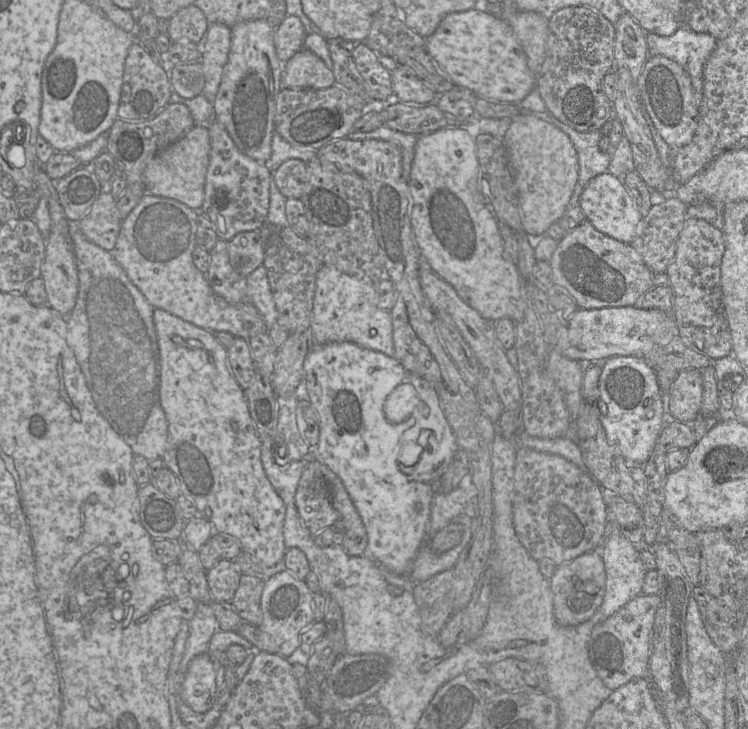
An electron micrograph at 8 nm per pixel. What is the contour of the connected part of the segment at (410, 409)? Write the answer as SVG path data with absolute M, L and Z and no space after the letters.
M401 383L386 398L383 412L387 421L398 424L410 418L416 408L422 416L429 415L430 409L420 400L415 387Z

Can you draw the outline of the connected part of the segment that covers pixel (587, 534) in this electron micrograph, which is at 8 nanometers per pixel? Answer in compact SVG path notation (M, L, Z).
M518 447L516 453L512 512L516 536L529 555L536 561L550 559L557 567L593 551L602 540L608 519L606 493L586 470L558 455L526 447Z

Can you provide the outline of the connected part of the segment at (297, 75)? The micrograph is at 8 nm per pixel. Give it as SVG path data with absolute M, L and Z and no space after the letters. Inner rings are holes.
M302 48L284 64L282 89L327 89L333 85L332 70L310 50Z

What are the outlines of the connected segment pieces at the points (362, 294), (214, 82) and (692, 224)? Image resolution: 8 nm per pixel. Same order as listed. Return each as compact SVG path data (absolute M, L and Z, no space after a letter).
M323 264L316 276L316 288L310 323L313 345L353 342L387 356L394 356L391 312L378 307L376 283L369 277L356 277Z
M222 23L210 24L207 33L198 45L201 45L199 62L205 77L202 95L213 103L228 62L231 49L231 28Z
M686 218L675 256L665 271L673 290L673 319L678 334L694 350L705 354L712 361L732 353L732 339L721 289L724 250L724 234L721 230L703 219Z

